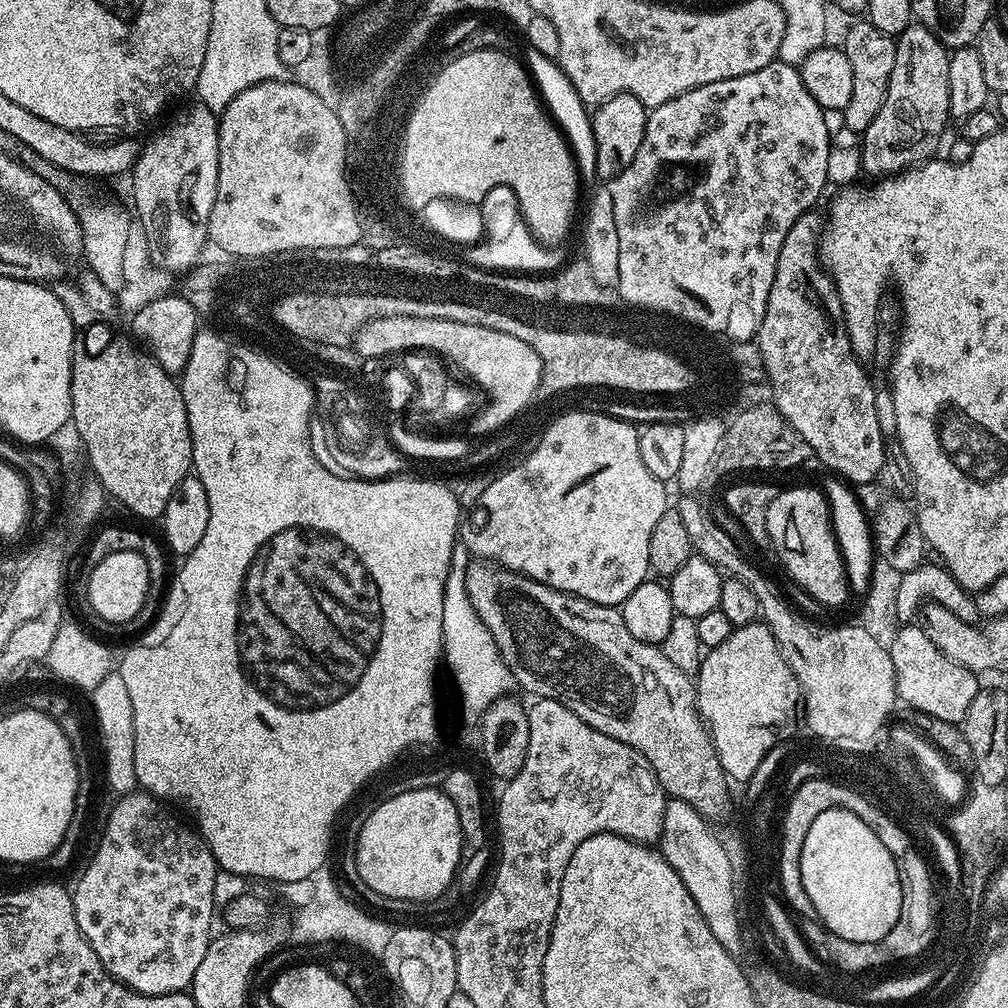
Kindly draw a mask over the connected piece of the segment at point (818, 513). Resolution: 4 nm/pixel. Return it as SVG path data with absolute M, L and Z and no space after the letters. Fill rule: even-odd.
M819 487L788 488L777 491L774 502L770 502L770 511L766 513L766 530L771 547L776 547L780 560L792 580L804 592L809 592L820 604L828 608L840 608L850 597L850 575L848 566L843 562L843 555L832 529L832 514L829 512L828 499Z

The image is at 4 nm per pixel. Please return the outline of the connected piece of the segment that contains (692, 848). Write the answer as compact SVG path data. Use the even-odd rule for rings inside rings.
M669 799L664 805L662 814L658 850L670 862L670 866L674 866L674 870L690 890L700 913L714 930L718 942L722 942L722 946L730 955L737 957L740 936L737 936L728 861L725 859L724 852L713 844L710 838L712 833L705 817L696 812L694 806L681 800Z

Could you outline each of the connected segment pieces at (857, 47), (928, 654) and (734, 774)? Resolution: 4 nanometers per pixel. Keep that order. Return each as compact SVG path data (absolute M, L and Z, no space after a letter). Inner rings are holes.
M867 22L853 23L844 36L842 51L850 58L850 74L854 74L854 87L850 89L850 102L843 109L845 129L850 133L863 134L878 118L882 102L886 102L886 90L890 86L890 74L894 70L896 41L891 36L882 34L878 26Z
M918 626L901 627L888 648L888 654L892 660L896 694L901 705L909 704L909 709L942 718L942 722L960 724L964 721L966 710L970 710L970 702L974 702L974 694L982 687L981 681L976 681L979 680L977 673L948 658Z
M753 622L733 627L730 638L726 638L722 646L707 649L694 683L696 700L701 708L701 715L710 727L724 775L732 782L747 782L767 752L781 743L780 735L791 726L792 719L798 716L802 689L797 673L788 663L767 624Z

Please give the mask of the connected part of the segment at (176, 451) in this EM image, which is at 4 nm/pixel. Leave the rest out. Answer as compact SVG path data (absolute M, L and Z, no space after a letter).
M131 339L112 340L97 352L87 352L83 343L72 348L72 418L80 444L88 455L91 475L101 489L124 508L144 520L163 517L170 494L193 471L192 439L186 418L186 402L179 383Z

